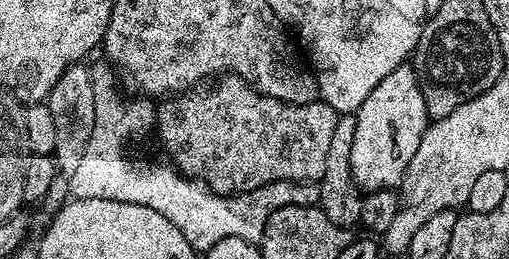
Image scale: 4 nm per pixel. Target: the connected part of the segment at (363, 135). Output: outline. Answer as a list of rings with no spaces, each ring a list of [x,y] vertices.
[[[404,63],[393,71],[389,71],[389,75],[385,75],[385,79],[381,79],[381,83],[377,83],[373,91],[369,91],[369,99],[361,103],[354,118],[357,123],[357,131],[353,134],[351,144],[351,170],[355,184],[363,191],[395,189],[402,186],[409,163],[413,163],[413,155],[417,155],[417,147],[421,147],[421,139],[429,124],[425,99],[421,95],[421,87],[414,68]]]

